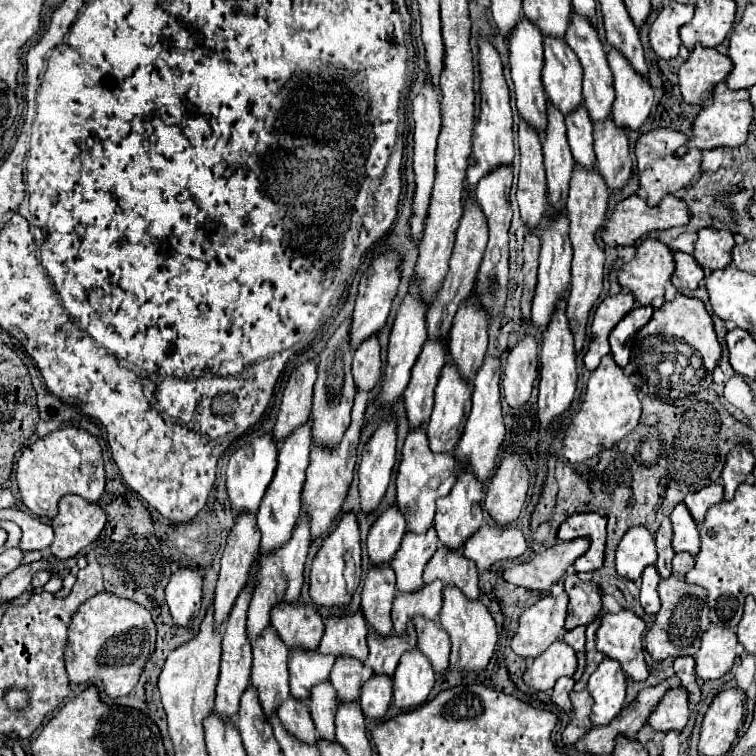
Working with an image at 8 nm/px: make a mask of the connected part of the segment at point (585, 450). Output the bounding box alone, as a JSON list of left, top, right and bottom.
[563,355,641,463]

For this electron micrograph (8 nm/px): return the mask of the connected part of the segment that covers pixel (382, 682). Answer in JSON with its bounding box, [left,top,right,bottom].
[359,675,393,723]

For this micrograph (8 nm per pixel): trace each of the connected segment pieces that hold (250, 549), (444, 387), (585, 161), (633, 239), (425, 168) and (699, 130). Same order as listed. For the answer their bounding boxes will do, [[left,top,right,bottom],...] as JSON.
[[215,515,261,627],[427,361,471,453],[565,107,597,169],[603,195,691,247],[411,85,441,239],[677,83,753,155]]

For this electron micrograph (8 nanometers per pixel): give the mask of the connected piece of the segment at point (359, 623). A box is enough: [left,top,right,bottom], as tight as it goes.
[319,613,369,661]

